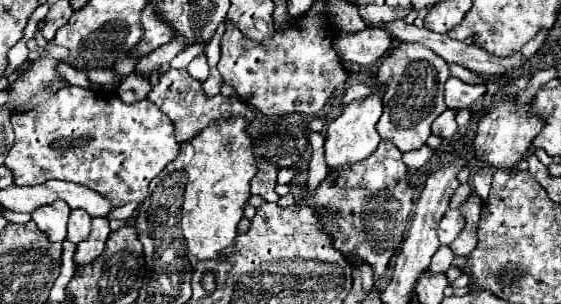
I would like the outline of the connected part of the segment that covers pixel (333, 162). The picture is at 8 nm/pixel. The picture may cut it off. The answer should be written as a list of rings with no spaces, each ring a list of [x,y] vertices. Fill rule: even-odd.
[[[374,91],[370,97],[354,101],[344,107],[342,115],[334,119],[326,129],[326,141],[324,141],[324,155],[326,165],[330,171],[338,171],[344,165],[354,165],[358,161],[364,161],[368,155],[372,155],[380,143],[380,135],[376,131],[376,123],[382,115],[382,99],[378,91]]]

